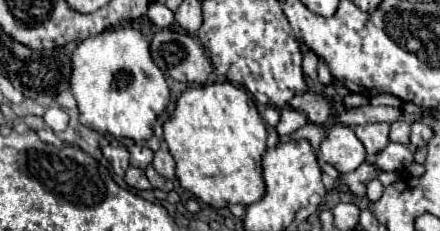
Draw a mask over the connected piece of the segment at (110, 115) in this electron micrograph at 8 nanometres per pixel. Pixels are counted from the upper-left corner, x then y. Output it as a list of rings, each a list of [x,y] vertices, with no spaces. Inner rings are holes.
[[[134,28],[122,30],[106,30],[102,34],[86,38],[74,52],[72,52],[72,86],[70,92],[74,94],[80,110],[80,122],[96,132],[108,132],[114,138],[130,138],[134,142],[146,142],[154,132],[156,120],[166,112],[170,102],[170,90],[166,84],[164,74],[150,58],[148,42],[144,36]]]

